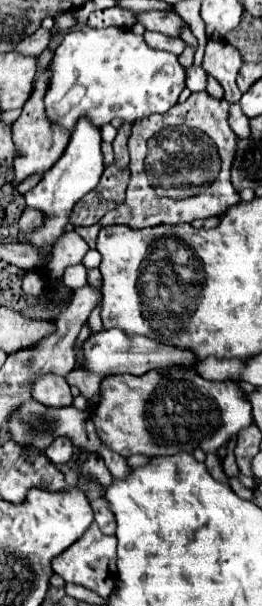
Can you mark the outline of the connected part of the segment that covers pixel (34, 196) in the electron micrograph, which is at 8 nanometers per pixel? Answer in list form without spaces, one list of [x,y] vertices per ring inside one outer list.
[[[79,120],[75,126],[75,132],[71,136],[71,142],[67,144],[63,156],[55,162],[55,166],[51,170],[45,172],[45,178],[25,194],[25,202],[29,208],[37,208],[41,210],[45,216],[45,224],[29,234],[19,232],[19,238],[29,238],[31,246],[39,246],[45,248],[47,252],[51,252],[53,242],[63,234],[63,226],[69,220],[69,214],[73,210],[73,206],[99,184],[99,178],[103,174],[103,152],[101,152],[101,128],[99,126],[91,126],[91,122],[87,120]]]

